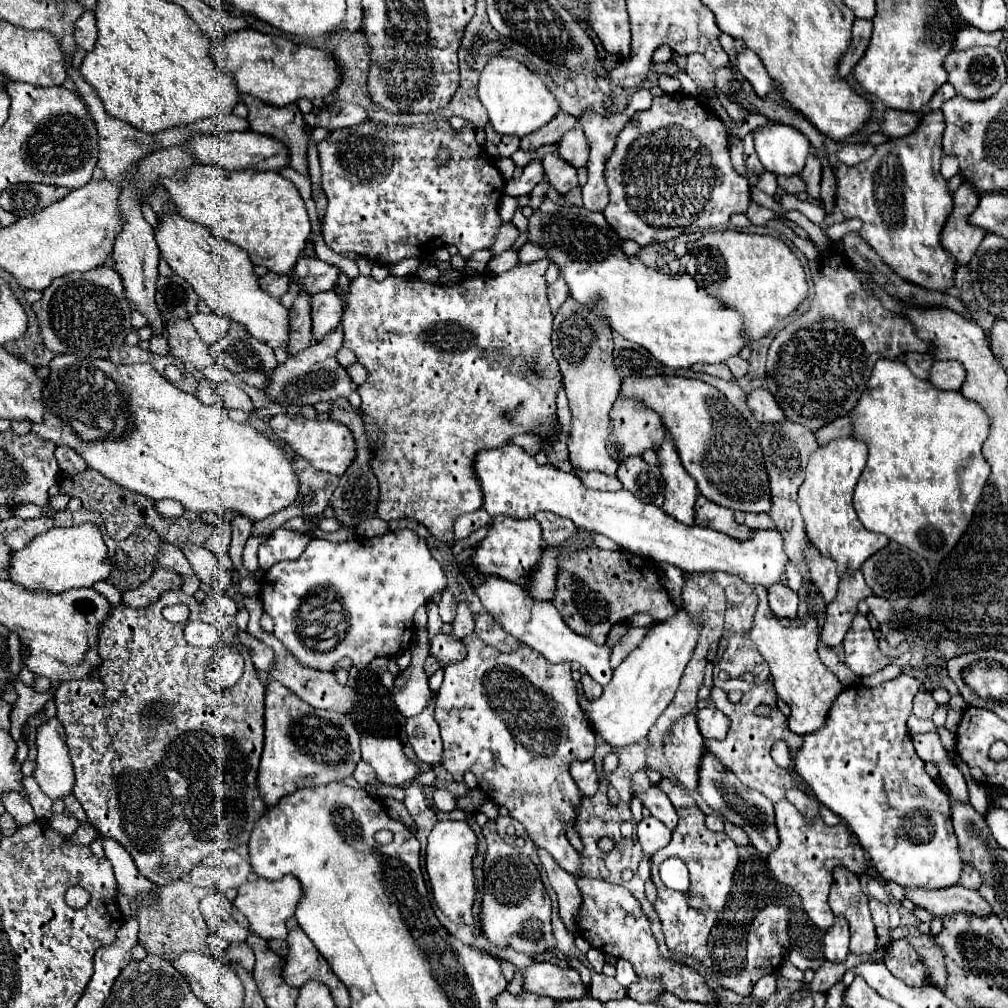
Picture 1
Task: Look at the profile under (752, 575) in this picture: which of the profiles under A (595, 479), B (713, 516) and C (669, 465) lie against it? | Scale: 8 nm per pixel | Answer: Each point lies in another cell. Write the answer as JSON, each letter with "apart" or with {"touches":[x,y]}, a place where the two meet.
{"A":{"touches":[590,488]},"B":{"touches":[725,533]},"C":{"touches":[676,518]}}

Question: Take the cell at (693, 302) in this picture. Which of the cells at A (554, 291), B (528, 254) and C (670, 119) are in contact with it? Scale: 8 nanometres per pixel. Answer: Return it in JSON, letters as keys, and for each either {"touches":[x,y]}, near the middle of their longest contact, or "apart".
{"A":{"touches":[566,284]},"B":{"touches":[540,245]},"C":{"touches":[611,227]}}

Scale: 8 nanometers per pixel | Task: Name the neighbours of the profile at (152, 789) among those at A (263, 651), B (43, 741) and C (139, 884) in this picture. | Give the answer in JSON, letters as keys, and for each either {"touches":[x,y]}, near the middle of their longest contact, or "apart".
{"A":{"touches":[249,650]},"B":{"touches":[68,752]},"C":{"touches":[129,854]}}

